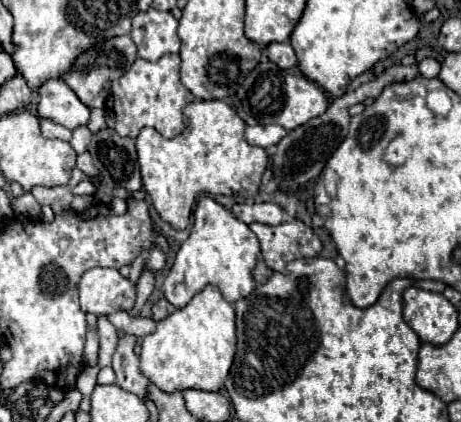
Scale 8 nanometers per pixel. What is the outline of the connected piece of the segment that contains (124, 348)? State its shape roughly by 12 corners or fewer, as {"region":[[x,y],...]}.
{"region":[[123,335],[113,355],[117,385],[147,397],[149,379],[133,353],[137,337]]}

